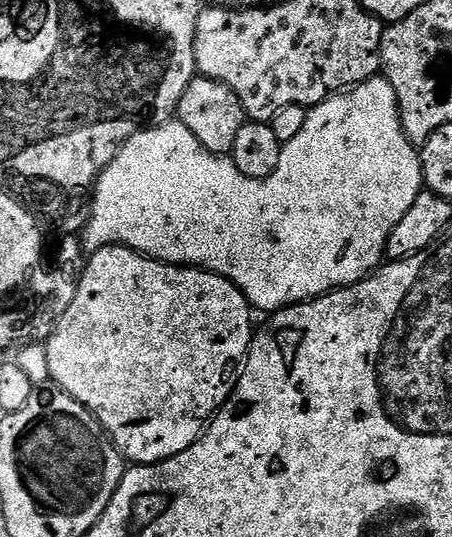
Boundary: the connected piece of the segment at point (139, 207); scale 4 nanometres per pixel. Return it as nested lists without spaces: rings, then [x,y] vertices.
[[[382,75],[371,77],[359,85],[352,85],[341,93],[327,97],[320,105],[312,105],[307,110],[305,127],[294,139],[283,142],[281,163],[277,163],[277,171],[273,175],[253,179],[241,175],[241,171],[231,160],[230,156],[211,153],[178,119],[172,119],[165,125],[144,127],[134,133],[119,149],[119,153],[103,169],[99,180],[93,186],[93,200],[91,203],[91,217],[87,221],[87,228],[81,234],[81,245],[84,250],[94,251],[103,249],[107,245],[125,245],[128,249],[142,253],[144,257],[151,257],[155,261],[166,261],[168,265],[185,265],[197,269],[208,269],[211,273],[229,279],[245,295],[252,310],[259,309],[264,315],[278,313],[291,305],[300,305],[303,301],[313,301],[316,297],[324,297],[332,289],[344,289],[347,285],[355,285],[359,281],[371,276],[379,268],[387,252],[387,240],[393,235],[393,227],[405,219],[405,211],[413,207],[413,199],[424,192],[423,164],[419,162],[419,149],[411,144],[405,135],[403,124],[399,118],[399,104],[393,87]]]

